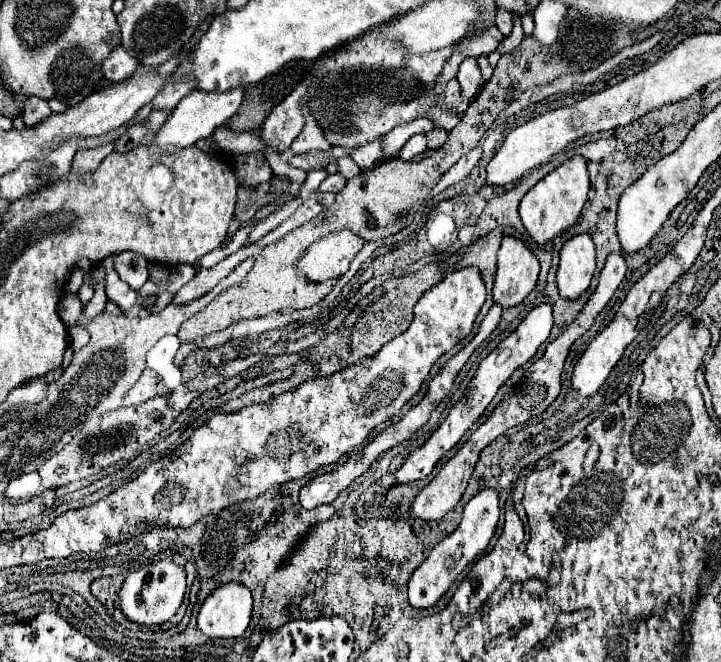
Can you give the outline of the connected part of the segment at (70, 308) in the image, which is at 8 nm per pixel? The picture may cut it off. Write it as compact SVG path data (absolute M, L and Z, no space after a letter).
M65 293L65 297L59 301L59 317L67 327L77 325L79 317L81 317L82 303L77 294Z

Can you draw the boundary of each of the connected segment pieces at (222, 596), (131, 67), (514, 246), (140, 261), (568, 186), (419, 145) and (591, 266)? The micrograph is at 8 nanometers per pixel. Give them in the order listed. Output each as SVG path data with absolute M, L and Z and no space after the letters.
M233 581L205 599L197 623L207 637L241 637L251 623L251 609L251 591Z
M117 47L111 51L111 55L103 61L103 73L111 83L119 83L127 77L131 77L137 69L135 57L131 57L123 47Z
M505 237L497 255L493 299L501 307L515 307L533 291L539 277L539 261L515 237Z
M125 251L125 253L115 255L113 267L115 267L117 275L121 277L121 281L125 281L131 289L141 289L149 277L147 259L139 253Z
M573 157L571 161L563 163L561 167L557 167L555 171L551 171L547 177L543 177L521 201L519 205L519 213L521 213L521 221L527 229L527 233L531 235L531 239L535 243L549 243L553 241L553 237L569 231L579 215L581 209L587 201L591 183L589 183L589 171L587 171L587 159L583 157Z
M416 134L411 137L399 152L399 158L403 160L412 160L427 150L426 138L424 134Z
M587 233L569 239L559 253L557 287L563 299L579 299L595 273L595 245Z

